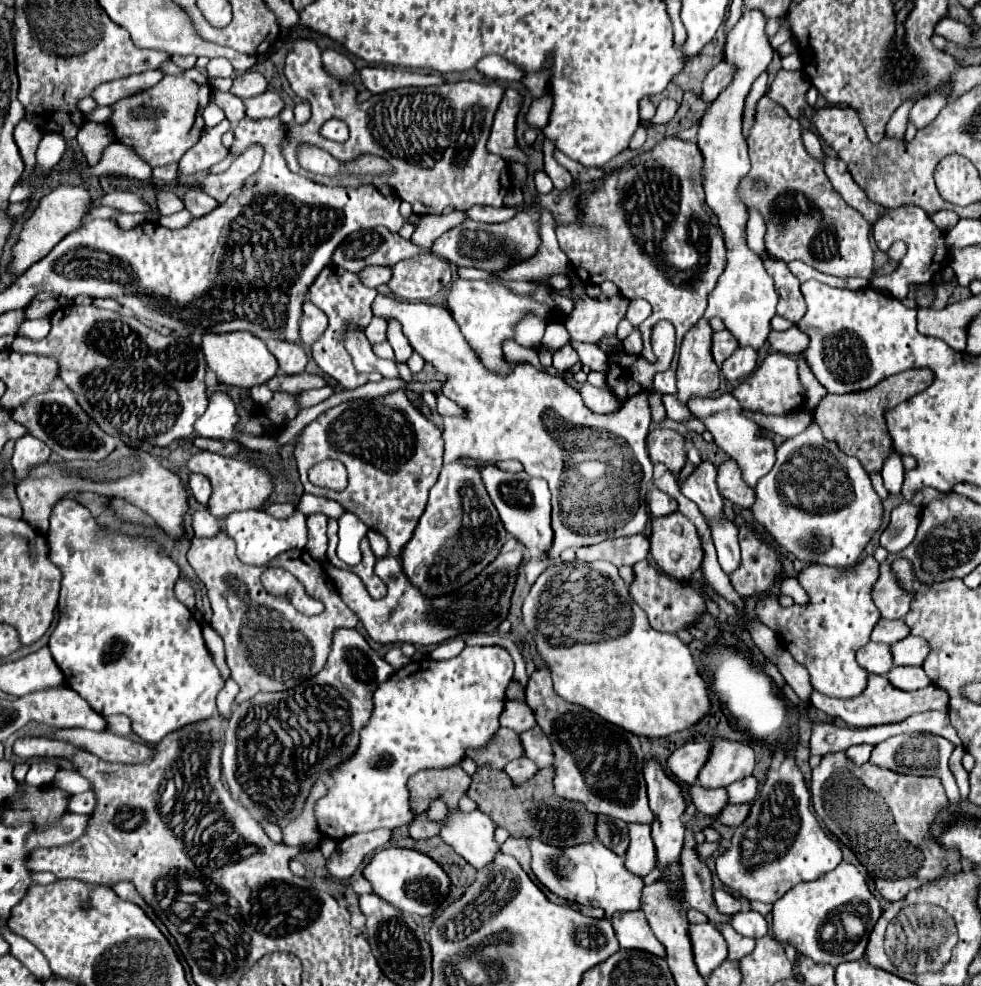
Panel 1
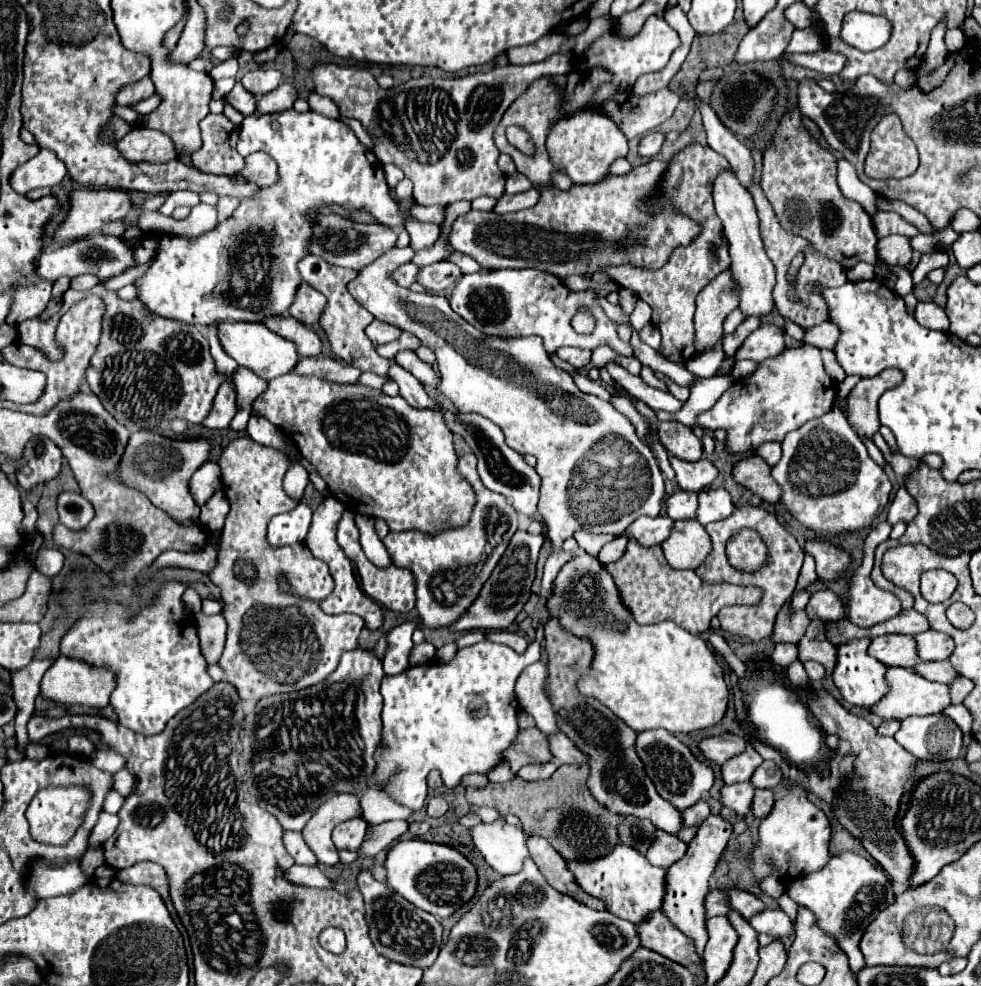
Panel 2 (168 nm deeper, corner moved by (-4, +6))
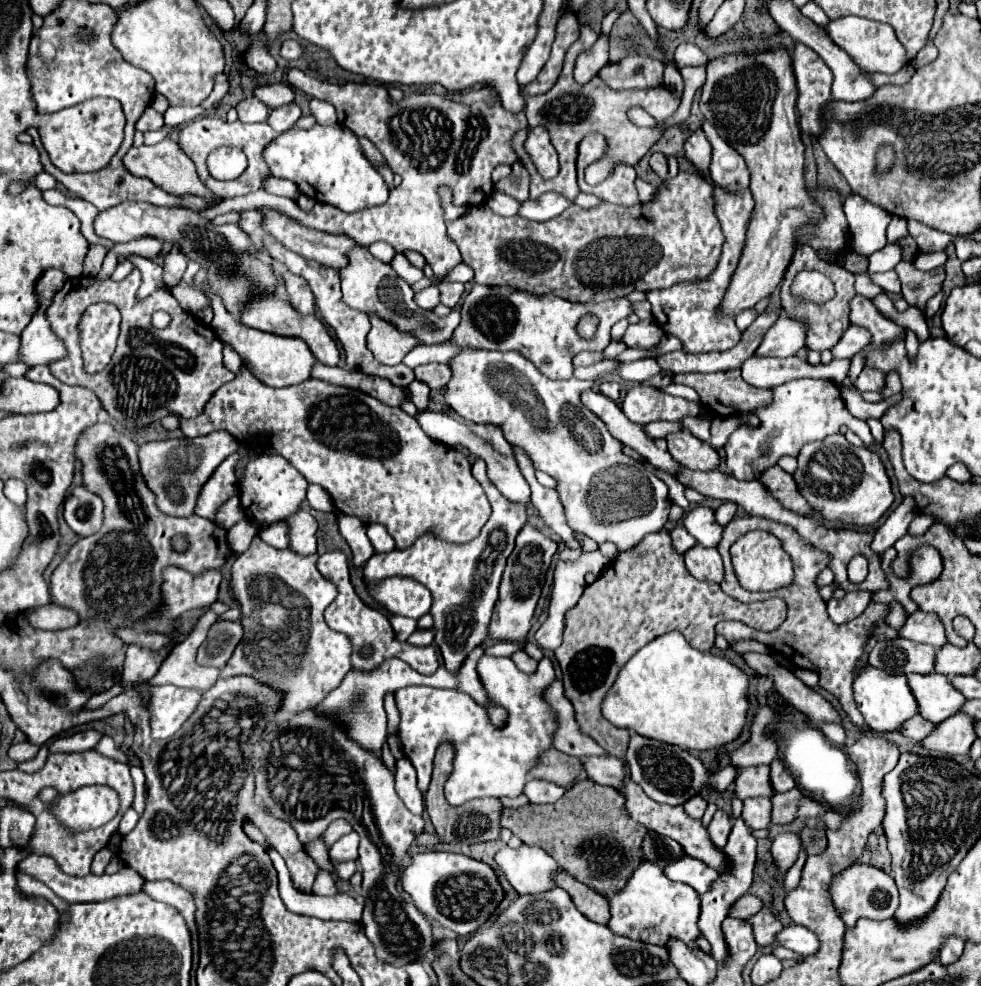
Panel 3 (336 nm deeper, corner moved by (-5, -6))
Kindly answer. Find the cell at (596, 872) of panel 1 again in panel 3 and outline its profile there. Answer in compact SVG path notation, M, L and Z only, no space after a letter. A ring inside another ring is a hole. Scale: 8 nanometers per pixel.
M640 862L626 886L616 892L616 896L608 898L608 902L612 914L608 928L614 934L658 946L664 946L664 940L668 942L668 938L680 938L682 942L690 944L696 940L696 936L700 936L700 930L696 926L700 914L698 892L688 884L668 880L658 864Z

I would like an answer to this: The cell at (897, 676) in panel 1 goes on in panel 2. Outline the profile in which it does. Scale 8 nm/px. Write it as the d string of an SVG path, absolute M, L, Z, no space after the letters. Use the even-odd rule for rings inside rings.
M949 660L943 662L919 662L913 668L917 674L921 674L927 680L935 680L935 682L943 682L943 684L951 684L951 680L959 678L959 672L955 672L955 668L951 668Z

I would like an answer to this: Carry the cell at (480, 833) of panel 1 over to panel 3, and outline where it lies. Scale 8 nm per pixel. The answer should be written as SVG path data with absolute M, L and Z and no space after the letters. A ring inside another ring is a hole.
M504 846L496 852L494 860L518 894L536 894L554 888L552 872L558 864L540 846Z

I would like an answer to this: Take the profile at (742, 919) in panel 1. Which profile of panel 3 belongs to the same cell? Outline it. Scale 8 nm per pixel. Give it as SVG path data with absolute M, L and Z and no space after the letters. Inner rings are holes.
M790 924L784 926L778 934L776 934L776 944L784 946L800 956L810 956L818 950L818 938L812 930L798 926L798 924Z

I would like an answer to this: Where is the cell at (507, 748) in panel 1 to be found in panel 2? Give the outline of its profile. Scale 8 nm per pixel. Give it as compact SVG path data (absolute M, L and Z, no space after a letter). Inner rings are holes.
M537 728L521 730L515 742L505 752L505 762L509 762L513 774L517 774L521 766L545 764L551 760L553 756L551 756L551 750L547 748L547 736Z

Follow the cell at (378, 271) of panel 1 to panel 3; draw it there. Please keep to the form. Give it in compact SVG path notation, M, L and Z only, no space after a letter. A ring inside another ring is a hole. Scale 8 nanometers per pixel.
M428 286L428 288L424 288L424 290L420 290L420 292L414 294L414 302L416 302L420 308L424 308L424 310L432 310L432 308L440 302L438 296L440 296L438 288L436 288L436 286Z

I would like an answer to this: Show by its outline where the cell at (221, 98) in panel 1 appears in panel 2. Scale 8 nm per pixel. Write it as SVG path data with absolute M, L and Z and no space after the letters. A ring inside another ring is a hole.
M237 82L235 84L235 88L227 94L227 104L231 104L235 110L239 110L243 116L251 116L251 114L255 114L255 96L251 94L251 92L247 92L243 86L241 86L241 82Z

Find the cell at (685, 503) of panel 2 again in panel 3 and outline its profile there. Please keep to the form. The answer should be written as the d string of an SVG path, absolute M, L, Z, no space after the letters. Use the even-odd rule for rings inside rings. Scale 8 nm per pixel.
M696 506L684 514L684 528L702 546L716 546L720 542L722 526L716 524L714 512L708 506Z

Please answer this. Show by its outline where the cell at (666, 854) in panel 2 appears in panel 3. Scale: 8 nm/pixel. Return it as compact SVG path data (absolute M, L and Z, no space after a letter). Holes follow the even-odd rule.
M682 856L676 862L668 864L664 868L664 874L666 874L666 878L670 878L674 882L684 882L684 884L692 886L698 894L704 894L718 876L718 872L714 868L710 868L708 864L704 864L696 858L690 858L690 856Z

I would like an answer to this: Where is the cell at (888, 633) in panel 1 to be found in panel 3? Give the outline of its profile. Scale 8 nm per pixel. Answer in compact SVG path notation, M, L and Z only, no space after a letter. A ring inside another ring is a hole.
M916 612L912 616L908 616L904 628L898 630L900 638L912 640L912 642L920 642L920 644L930 644L934 648L940 648L946 644L946 636L944 636L944 626L940 624L936 612Z

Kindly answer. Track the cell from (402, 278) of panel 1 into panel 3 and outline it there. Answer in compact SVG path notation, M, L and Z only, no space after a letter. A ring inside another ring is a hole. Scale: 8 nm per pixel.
M440 282L438 290L440 290L440 302L446 304L448 308L454 308L458 304L460 296L464 294L464 284L458 284L458 282Z

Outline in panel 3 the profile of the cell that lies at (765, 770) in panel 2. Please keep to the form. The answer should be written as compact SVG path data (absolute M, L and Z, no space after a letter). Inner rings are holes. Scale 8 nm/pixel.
M774 760L774 762L770 764L770 782L772 782L774 794L788 792L788 790L792 790L792 788L796 786L794 780L792 780L792 776L790 776L790 772L782 766L780 760Z

